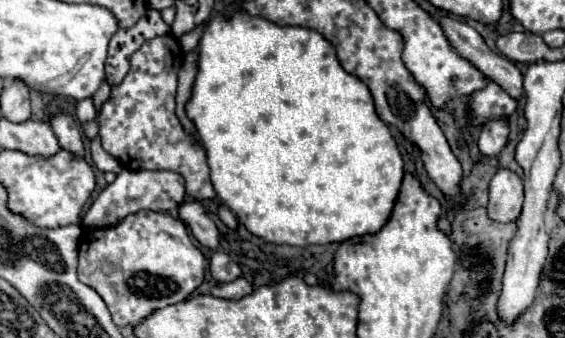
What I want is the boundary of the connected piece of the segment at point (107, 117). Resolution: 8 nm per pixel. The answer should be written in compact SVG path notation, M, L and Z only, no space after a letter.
M166 34L164 38L156 38L156 40L150 40L148 44L144 44L136 52L136 60L132 58L132 68L126 74L126 78L118 86L112 86L112 98L102 104L96 120L100 126L102 148L108 154L112 154L114 158L118 158L122 164L126 164L124 168L178 172L186 180L186 194L192 196L194 200L202 202L202 200L212 200L216 196L212 182L210 182L210 168L206 162L206 152L204 152L204 146L184 130L184 126L180 124L180 120L174 112L174 108L176 108L176 102L174 102L176 78L178 78L178 70L182 66L182 58L184 58L184 52L172 34Z

